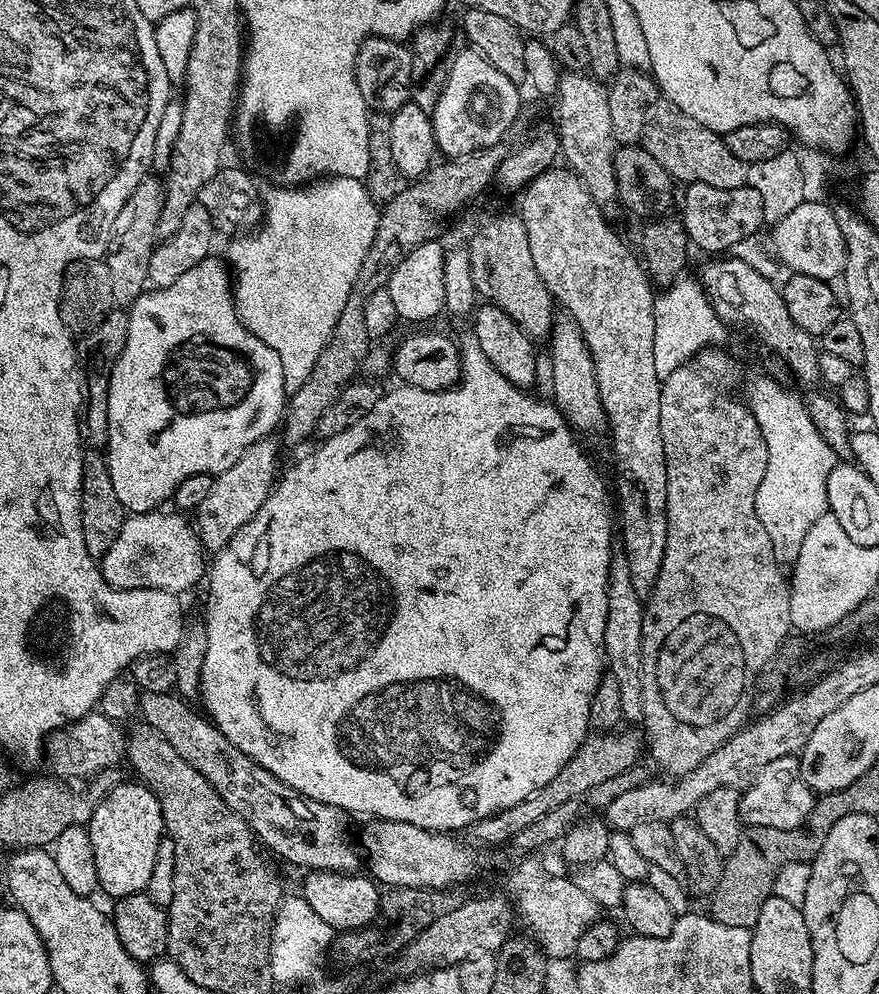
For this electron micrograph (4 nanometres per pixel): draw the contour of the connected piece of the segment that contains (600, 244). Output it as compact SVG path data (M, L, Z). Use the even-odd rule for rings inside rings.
M553 166L548 171L543 172L538 178L534 178L523 189L520 200L518 215L521 222L526 226L526 238L530 238L530 255L534 258L534 266L538 270L538 278L546 286L546 290L551 294L553 301L557 305L564 307L563 311L572 317L572 320L582 330L582 338L586 338L586 346L592 355L594 370L596 371L596 381L598 382L598 394L604 407L604 413L608 415L609 435L612 436L612 450L614 452L614 464L616 466L616 488L614 484L614 494L616 494L616 508L618 518L622 520L622 534L624 536L625 556L627 564L630 566L630 580L634 585L634 590L641 598L651 595L652 589L656 587L658 570L661 569L662 554L665 553L666 534L668 533L668 511L666 510L666 468L665 468L665 447L662 445L662 398L660 397L660 385L662 377L658 370L654 370L654 285L648 279L648 273L644 270L644 265L638 259L637 253L632 252L620 241L620 236L608 225L608 220L604 217L605 209L595 204L594 198L587 192L586 186L575 175L575 173L564 166Z

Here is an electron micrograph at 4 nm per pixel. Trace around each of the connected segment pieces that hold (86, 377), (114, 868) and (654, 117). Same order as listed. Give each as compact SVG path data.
M113 310L107 312L96 327L83 333L76 344L76 362L80 381L80 417L78 430L81 441L89 449L100 450L108 443L108 383L112 377L112 367L118 362L126 346L126 334L130 334L130 322L127 311Z
M117 783L98 802L94 814L87 822L90 846L93 847L94 865L97 866L97 882L99 891L104 891L111 898L134 896L143 893L150 882L150 874L154 871L154 858L158 858L158 846L165 839L164 819L160 803L154 793L143 784Z
M661 98L648 105L640 144L647 152L654 154L657 162L672 175L673 181L680 183L681 180L681 185L706 182L706 186L743 188L749 183L749 165L734 158L723 135L702 126L702 122L690 118L690 114L682 114L682 110L669 100Z

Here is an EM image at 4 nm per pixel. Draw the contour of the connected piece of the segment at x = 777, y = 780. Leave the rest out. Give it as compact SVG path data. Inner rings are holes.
M783 756L756 773L740 797L740 818L745 825L790 830L803 825L812 812L814 793L800 773L796 756Z

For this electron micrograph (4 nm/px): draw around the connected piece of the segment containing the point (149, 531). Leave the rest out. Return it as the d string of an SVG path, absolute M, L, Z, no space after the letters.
M164 511L131 513L125 517L118 538L100 558L101 573L108 584L120 589L162 589L184 594L203 581L206 554L193 523L181 513Z

